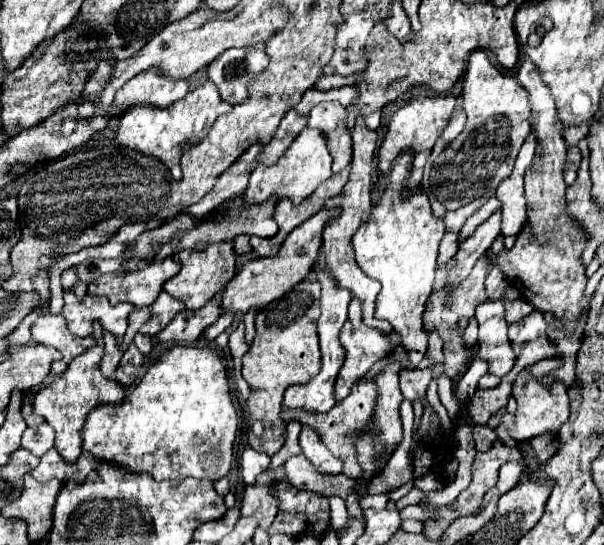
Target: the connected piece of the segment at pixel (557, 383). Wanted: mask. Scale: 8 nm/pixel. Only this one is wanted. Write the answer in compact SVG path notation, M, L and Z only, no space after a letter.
M527 368L517 376L517 380L513 384L513 396L517 400L517 412L515 412L515 428L509 434L517 442L531 440L543 432L557 432L559 426L565 424L569 418L567 386L561 380L553 380L547 388L541 378L529 376L529 368Z

